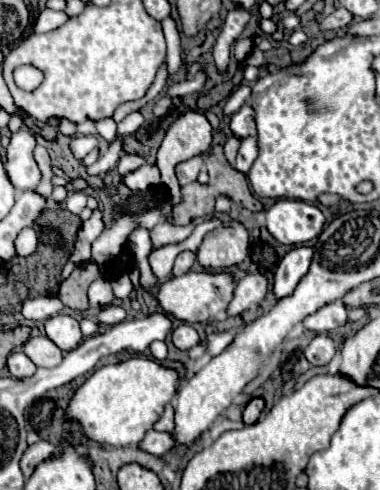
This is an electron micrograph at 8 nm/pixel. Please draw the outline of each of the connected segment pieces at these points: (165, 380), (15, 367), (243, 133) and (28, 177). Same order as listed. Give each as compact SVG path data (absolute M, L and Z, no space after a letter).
M136 356L118 364L98 368L74 394L66 416L80 420L88 438L108 446L134 446L144 438L144 432L160 420L164 406L176 396L180 376L174 368L162 366L158 360Z
M12 352L12 354L8 356L6 366L8 366L8 370L10 370L10 374L12 374L14 378L28 378L28 376L32 376L32 374L36 372L34 362L32 362L26 354L22 354L22 352L16 352L16 354Z
M250 102L242 104L242 108L232 114L230 128L232 128L232 134L236 134L240 138L256 134L256 120L254 120L254 112L252 112L252 104Z
M20 130L10 138L4 168L16 192L34 190L42 180L42 172L34 160L34 146L36 140L30 130Z

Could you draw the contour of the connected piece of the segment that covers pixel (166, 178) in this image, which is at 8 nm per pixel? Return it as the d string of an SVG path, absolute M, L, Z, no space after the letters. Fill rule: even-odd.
M186 110L182 112L166 130L164 142L158 150L156 166L162 174L162 184L168 188L168 202L180 202L180 185L174 174L174 166L182 160L198 156L210 148L212 126L202 112Z

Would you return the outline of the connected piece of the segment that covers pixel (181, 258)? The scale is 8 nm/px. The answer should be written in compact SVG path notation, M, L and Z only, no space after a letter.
M180 252L178 258L176 258L176 262L174 262L172 276L182 276L182 274L186 274L186 272L192 268L194 260L196 260L194 252Z

